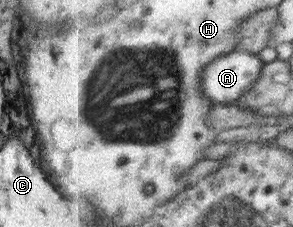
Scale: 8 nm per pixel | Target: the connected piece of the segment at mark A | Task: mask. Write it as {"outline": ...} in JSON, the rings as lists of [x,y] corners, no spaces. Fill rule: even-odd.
{"outline":[[[233,51],[215,58],[201,72],[201,91],[204,97],[217,104],[233,103],[261,79],[265,63],[257,53]]]}

